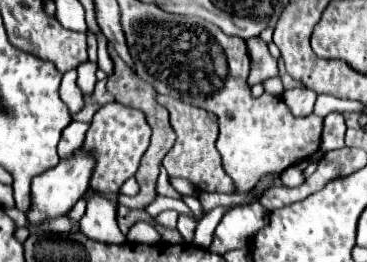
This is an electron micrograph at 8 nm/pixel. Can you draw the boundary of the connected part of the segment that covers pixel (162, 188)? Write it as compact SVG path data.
M161 170L159 178L157 178L157 194L161 194L161 196L169 196L169 198L181 198L181 194L175 192L175 188L169 184L169 180L167 180L167 172L165 172L165 170Z

